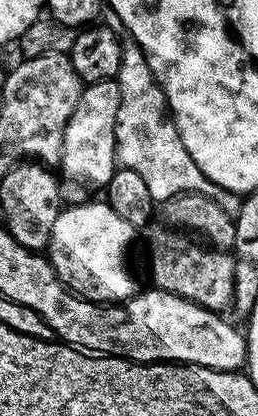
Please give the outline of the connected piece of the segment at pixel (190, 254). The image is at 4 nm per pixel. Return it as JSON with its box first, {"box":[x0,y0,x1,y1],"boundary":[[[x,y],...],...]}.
{"box":[148,193,236,313],"boundary":[[[183,193],[180,197],[161,202],[160,212],[148,229],[153,288],[180,295],[201,309],[211,309],[213,313],[229,310],[236,283],[234,223],[235,218],[228,216],[215,201],[199,193]]]}

